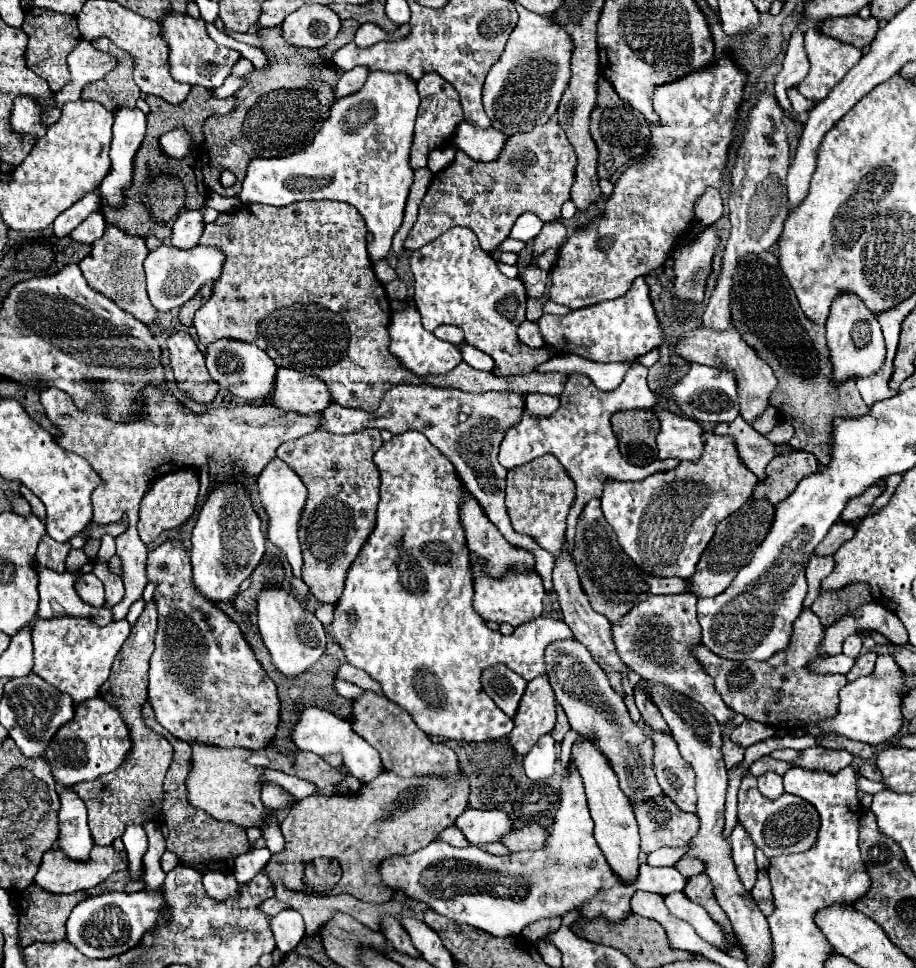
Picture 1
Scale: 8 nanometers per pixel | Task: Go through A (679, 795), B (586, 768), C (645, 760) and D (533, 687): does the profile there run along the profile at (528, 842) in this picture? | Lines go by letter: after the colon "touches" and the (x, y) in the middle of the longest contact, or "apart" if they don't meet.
A: apart
B: apart
C: apart
D: apart

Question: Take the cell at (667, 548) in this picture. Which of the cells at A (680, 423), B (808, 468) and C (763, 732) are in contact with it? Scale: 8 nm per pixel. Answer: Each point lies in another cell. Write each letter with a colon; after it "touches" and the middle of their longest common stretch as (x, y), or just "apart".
A: touches (698, 458)
B: touches (754, 488)
C: apart

